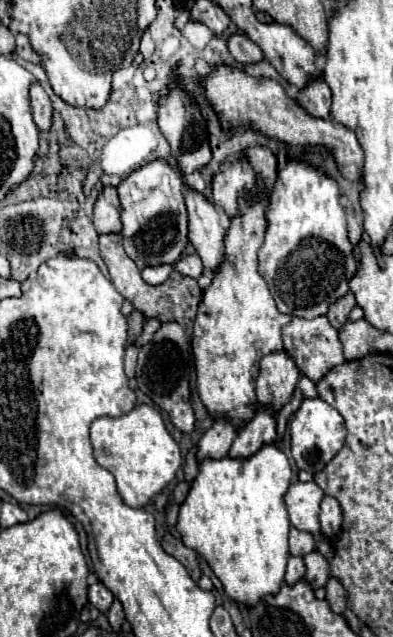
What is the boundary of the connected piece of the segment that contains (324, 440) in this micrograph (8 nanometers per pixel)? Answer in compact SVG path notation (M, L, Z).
M320 398L314 400L304 400L298 412L292 416L290 422L290 434L292 434L292 456L298 464L300 470L306 470L310 474L318 474L326 468L326 464L340 452L344 438L346 438L346 428L340 412L326 404Z

